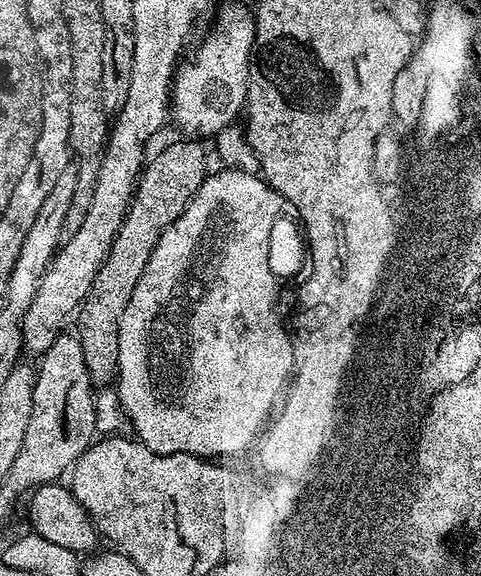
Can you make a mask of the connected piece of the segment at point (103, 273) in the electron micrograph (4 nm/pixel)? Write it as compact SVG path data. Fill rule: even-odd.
M197 138L180 139L167 145L154 160L152 157L142 167L133 199L129 202L129 210L119 226L119 234L103 266L99 266L99 274L95 274L95 282L91 282L91 290L85 296L76 317L76 331L94 385L112 385L116 381L119 322L123 318L123 310L127 310L127 302L131 302L131 294L135 294L139 278L143 278L143 266L147 266L151 250L155 250L159 238L163 238L163 230L167 230L167 226L171 226L171 222L183 214L207 175L205 148L201 145L204 143Z

